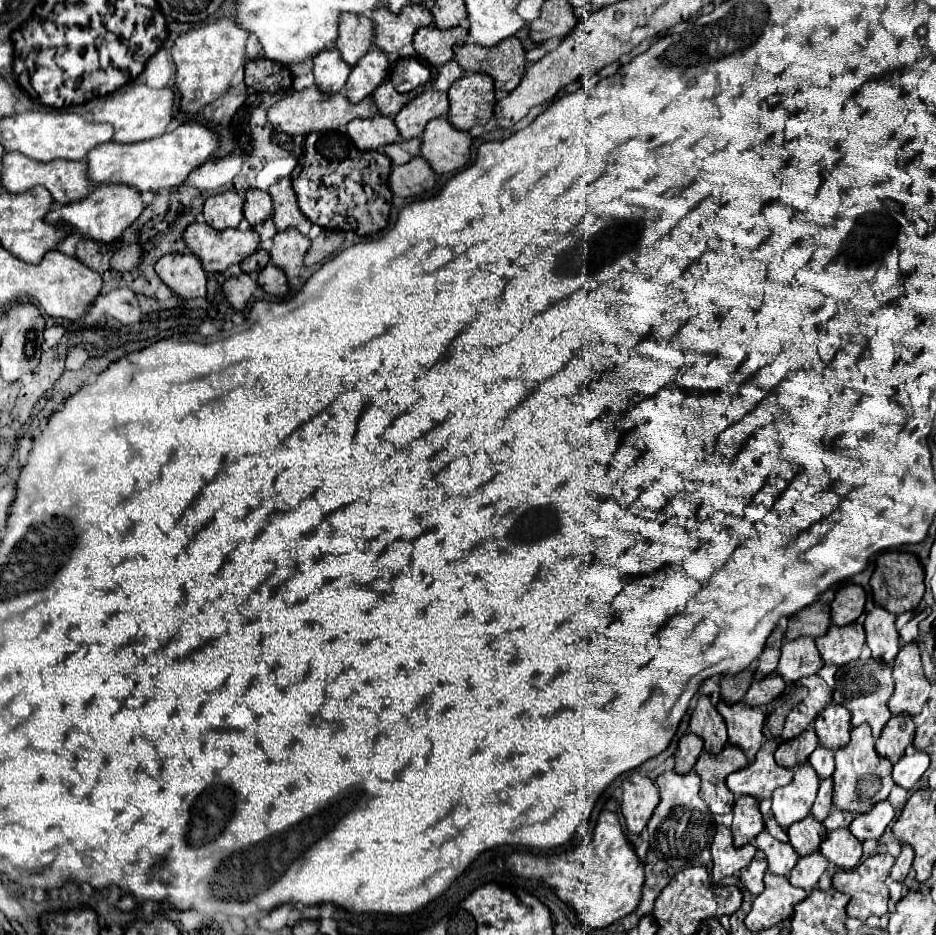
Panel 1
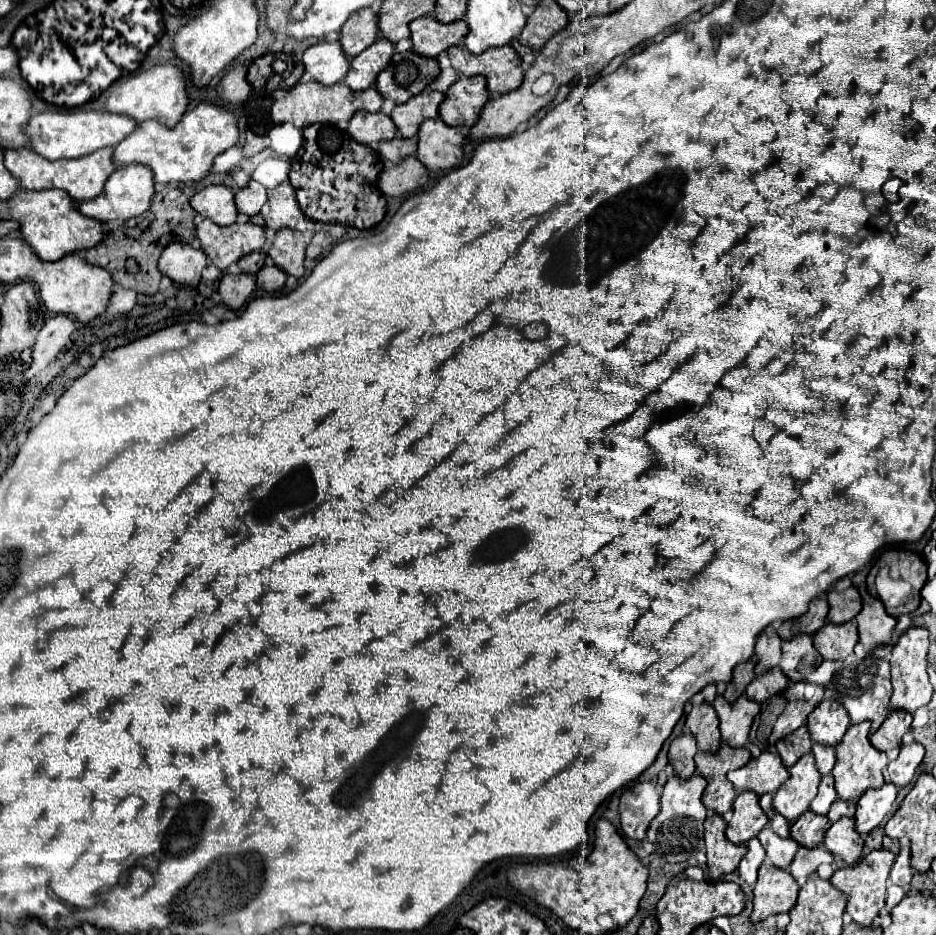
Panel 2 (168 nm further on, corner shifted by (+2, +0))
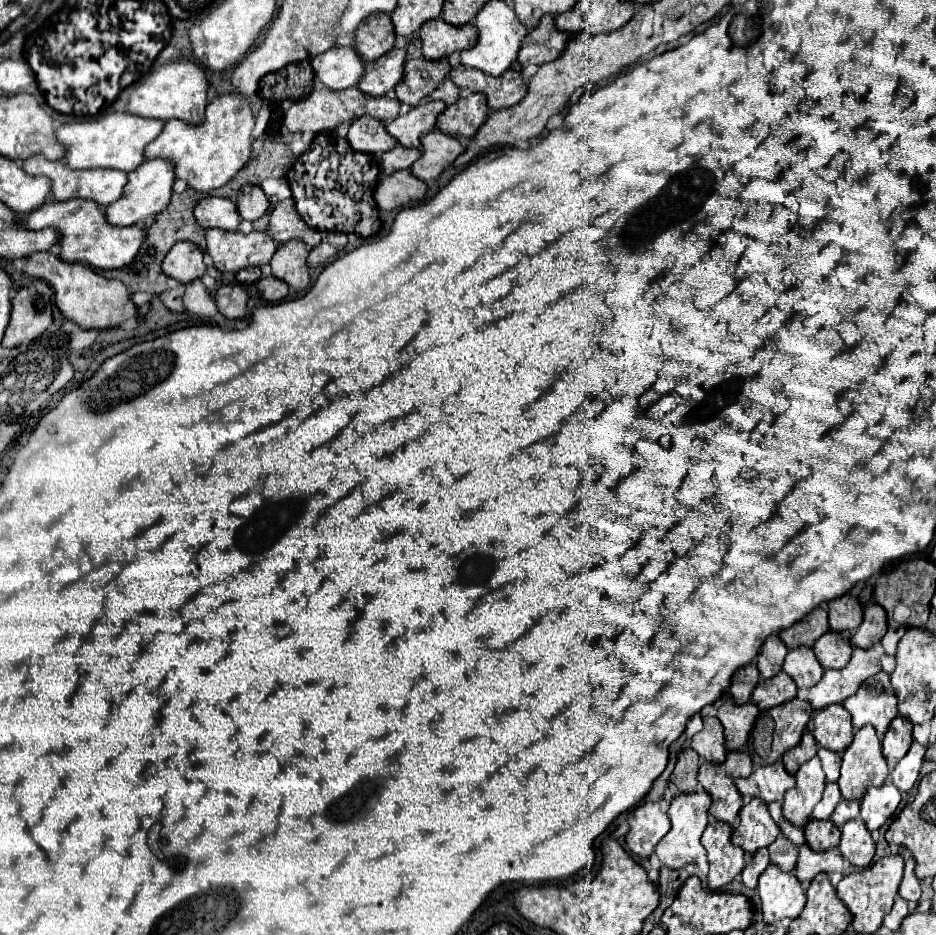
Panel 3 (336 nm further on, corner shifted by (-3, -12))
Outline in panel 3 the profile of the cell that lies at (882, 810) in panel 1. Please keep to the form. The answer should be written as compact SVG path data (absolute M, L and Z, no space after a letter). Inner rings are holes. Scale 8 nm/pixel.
M885 782L881 788L867 788L865 798L861 800L861 818L869 832L879 830L897 810L901 802L901 792Z

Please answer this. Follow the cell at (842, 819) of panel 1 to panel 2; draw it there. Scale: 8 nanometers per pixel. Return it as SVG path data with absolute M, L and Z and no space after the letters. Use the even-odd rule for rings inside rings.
M836 798L834 804L832 804L832 808L830 808L830 812L828 812L828 818L830 818L830 822L836 822L842 816L854 816L854 812L856 812L856 804L854 802Z

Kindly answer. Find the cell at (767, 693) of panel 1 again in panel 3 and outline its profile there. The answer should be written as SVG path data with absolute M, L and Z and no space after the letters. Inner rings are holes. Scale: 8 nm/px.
M779 672L777 676L759 682L757 688L753 690L751 700L761 710L769 710L769 708L775 708L775 706L779 706L779 704L783 704L795 696L797 696L795 682L785 672Z

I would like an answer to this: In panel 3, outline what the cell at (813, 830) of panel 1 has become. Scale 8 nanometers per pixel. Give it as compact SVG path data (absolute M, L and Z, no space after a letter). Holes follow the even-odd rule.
M811 820L803 830L809 848L815 852L835 848L841 838L841 830L831 820Z

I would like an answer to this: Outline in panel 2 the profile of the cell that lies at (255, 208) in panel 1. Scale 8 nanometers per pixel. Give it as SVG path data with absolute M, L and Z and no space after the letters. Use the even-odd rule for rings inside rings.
M250 180L244 188L236 190L236 194L234 194L238 212L246 214L246 216L258 214L260 208L266 204L266 200L268 200L268 190L262 184L258 184L256 180Z

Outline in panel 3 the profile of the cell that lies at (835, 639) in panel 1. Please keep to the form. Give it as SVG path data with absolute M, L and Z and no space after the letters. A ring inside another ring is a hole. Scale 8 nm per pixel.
M827 632L823 634L815 646L813 652L819 660L819 664L827 668L843 668L847 666L847 660L851 660L851 634L849 632Z

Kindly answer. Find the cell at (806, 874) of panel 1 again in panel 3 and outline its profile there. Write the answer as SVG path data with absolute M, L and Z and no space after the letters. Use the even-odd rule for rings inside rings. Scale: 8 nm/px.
M807 844L799 846L799 860L795 866L795 876L803 884L803 888L807 888L819 872L831 874L831 872L841 872L841 870L843 870L843 858L839 852L835 850L813 852Z

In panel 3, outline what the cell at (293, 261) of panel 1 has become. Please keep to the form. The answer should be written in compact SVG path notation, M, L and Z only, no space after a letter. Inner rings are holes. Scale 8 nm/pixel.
M291 240L281 244L271 260L273 276L287 282L295 290L307 290L309 288L309 268L307 268L309 250L311 248L301 240Z

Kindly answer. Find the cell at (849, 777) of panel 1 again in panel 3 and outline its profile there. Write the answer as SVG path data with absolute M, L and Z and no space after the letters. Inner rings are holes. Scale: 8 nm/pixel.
M867 724L855 732L851 746L843 752L841 778L837 780L837 784L839 784L845 800L863 800L863 792L867 792L867 788L871 788L871 786L881 788L885 778L887 778L887 762L885 762L885 756L881 754L881 740L877 738L875 728L871 728L871 724Z

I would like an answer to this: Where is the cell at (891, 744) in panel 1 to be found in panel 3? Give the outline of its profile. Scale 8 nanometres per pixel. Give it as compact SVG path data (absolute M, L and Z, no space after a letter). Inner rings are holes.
M897 716L891 722L891 726L889 726L889 730L887 730L887 734L885 734L883 742L881 742L883 756L887 760L897 762L899 758L903 758L907 754L911 742L913 742L911 730L913 730L913 724L907 718L903 718L903 716Z

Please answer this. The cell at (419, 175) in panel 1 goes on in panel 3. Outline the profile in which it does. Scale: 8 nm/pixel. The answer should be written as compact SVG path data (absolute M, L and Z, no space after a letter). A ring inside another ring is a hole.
M409 170L395 172L383 178L375 190L375 202L381 210L403 208L411 202L419 202L425 198L427 184L415 178Z

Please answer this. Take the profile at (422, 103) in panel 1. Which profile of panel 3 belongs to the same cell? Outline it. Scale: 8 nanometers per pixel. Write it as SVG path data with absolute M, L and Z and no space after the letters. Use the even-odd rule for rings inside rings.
M423 102L411 108L407 114L397 116L391 124L387 124L387 132L395 136L405 148L421 148L421 136L435 128L437 116L445 108L445 102Z

